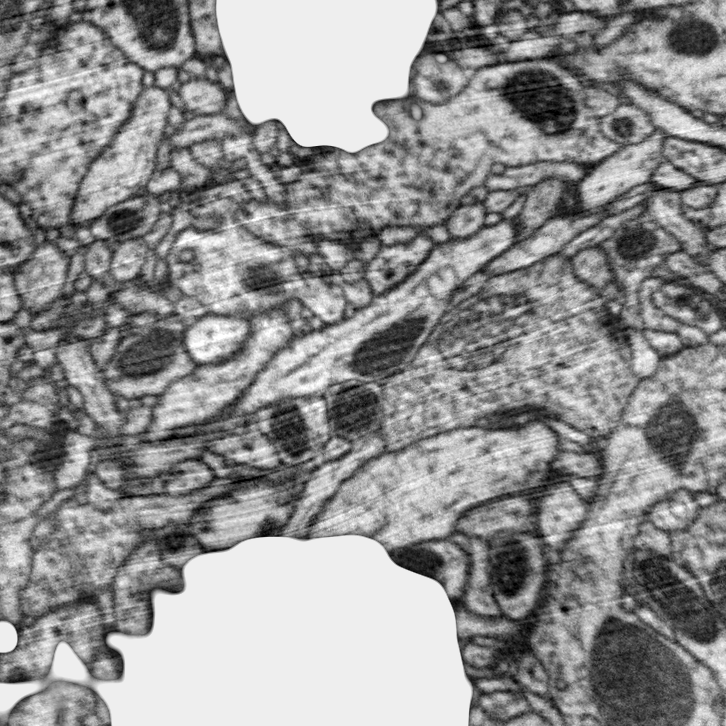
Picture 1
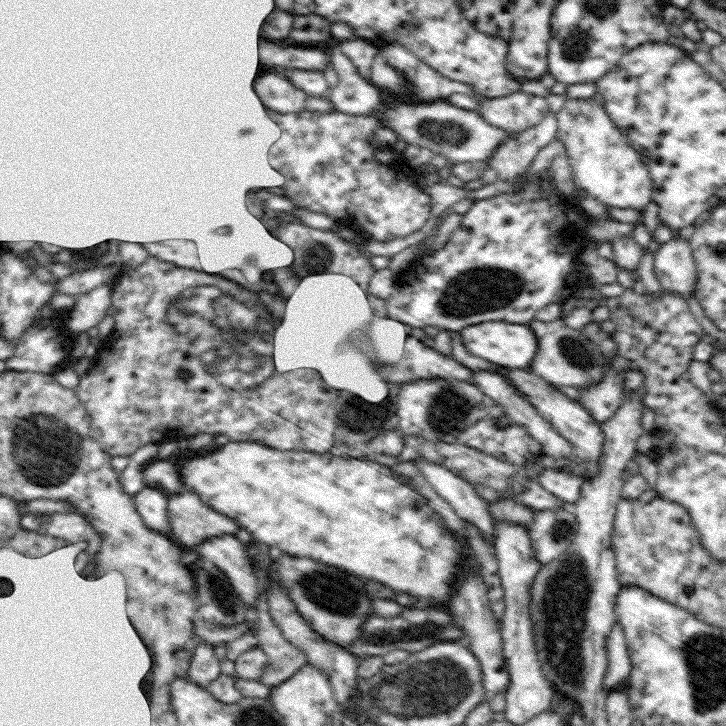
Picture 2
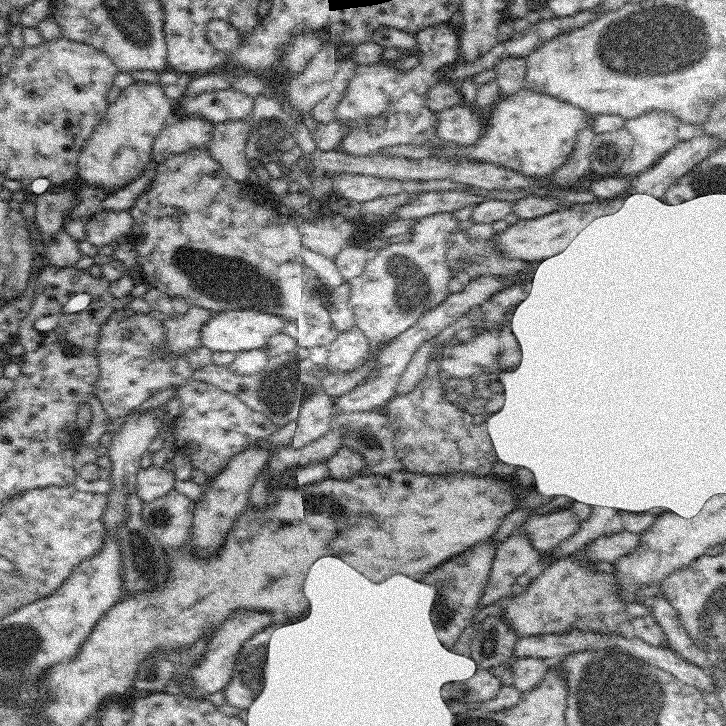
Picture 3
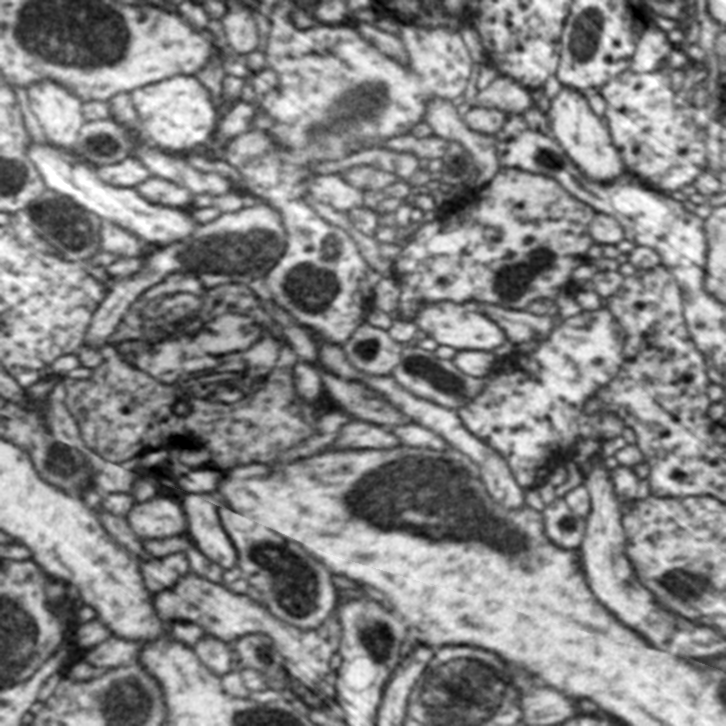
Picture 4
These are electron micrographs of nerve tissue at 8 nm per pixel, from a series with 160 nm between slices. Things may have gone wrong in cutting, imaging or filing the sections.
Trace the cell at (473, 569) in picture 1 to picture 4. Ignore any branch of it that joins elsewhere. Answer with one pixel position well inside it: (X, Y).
(205, 530)

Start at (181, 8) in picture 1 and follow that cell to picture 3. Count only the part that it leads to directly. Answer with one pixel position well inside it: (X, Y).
(103, 1)

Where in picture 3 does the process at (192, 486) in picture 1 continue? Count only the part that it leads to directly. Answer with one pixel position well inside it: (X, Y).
(151, 483)

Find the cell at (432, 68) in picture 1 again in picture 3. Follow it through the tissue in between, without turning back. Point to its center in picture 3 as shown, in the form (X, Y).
(458, 125)

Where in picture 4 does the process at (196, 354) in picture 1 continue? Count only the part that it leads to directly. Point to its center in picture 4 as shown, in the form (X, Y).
(448, 323)

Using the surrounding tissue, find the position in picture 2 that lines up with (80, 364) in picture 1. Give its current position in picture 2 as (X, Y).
(646, 364)

